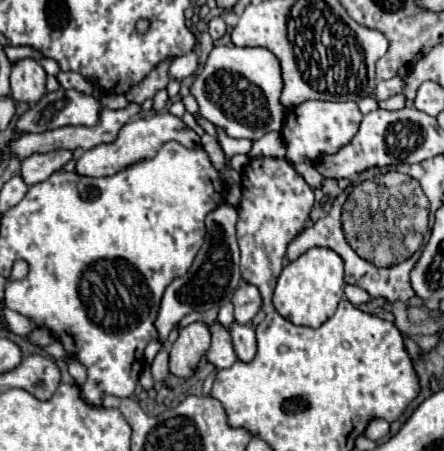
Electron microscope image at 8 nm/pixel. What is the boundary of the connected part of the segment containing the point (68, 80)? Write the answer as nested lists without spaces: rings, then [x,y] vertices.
[[[59,72],[57,74],[57,80],[63,88],[75,88],[75,90],[81,90],[81,92],[87,92],[87,94],[95,94],[95,96],[101,96],[91,82],[87,82],[83,76],[75,74],[75,72]]]

